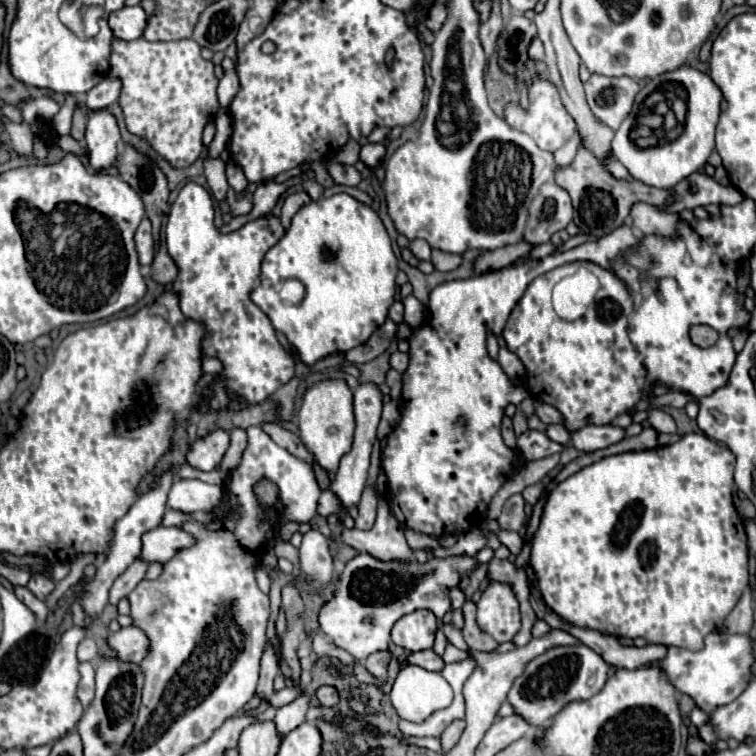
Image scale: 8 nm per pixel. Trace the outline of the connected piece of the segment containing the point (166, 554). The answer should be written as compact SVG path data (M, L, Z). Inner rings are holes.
M159 526L143 536L141 558L149 562L167 562L175 556L177 550L189 548L195 544L195 538L189 536L183 528L165 528Z

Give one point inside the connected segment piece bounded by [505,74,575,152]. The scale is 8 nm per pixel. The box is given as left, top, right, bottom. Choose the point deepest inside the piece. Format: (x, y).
(546, 120)

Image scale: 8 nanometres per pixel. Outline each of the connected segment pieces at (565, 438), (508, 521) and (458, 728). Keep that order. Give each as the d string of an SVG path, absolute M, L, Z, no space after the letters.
M549 424L547 428L547 436L559 444L569 446L569 430L563 424Z
M515 494L505 502L503 514L499 516L499 524L505 530L519 532L523 522L525 522L525 500L523 500L521 494Z
M453 720L453 724L449 724L449 728L445 728L445 732L441 734L441 742L443 742L445 752L449 752L457 744L463 728L465 728L465 720Z

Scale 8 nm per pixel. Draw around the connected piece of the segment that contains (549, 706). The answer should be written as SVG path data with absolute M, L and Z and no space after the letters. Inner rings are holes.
M583 644L549 648L549 652L543 652L525 666L525 672L515 680L509 692L509 702L513 704L515 712L521 714L531 726L543 726L549 724L549 720L553 720L553 716L557 716L565 704L595 696L605 686L607 676L609 664Z

